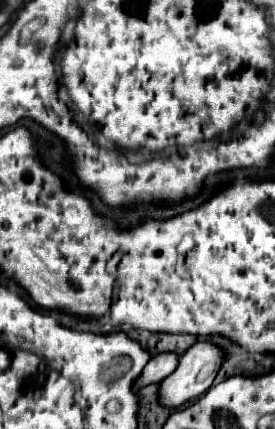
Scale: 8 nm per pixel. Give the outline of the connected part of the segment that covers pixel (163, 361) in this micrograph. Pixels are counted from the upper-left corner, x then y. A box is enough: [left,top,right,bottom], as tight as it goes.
[137,353,179,387]

